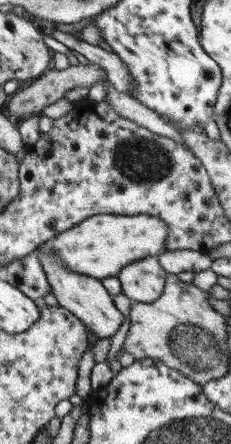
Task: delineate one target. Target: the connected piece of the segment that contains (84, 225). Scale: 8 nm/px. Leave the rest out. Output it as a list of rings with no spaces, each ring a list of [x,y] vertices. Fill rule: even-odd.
[[[98,214],[53,237],[48,241],[48,248],[52,248],[71,270],[101,280],[117,277],[120,270],[133,261],[157,257],[165,246],[168,232],[168,224],[152,214]]]

